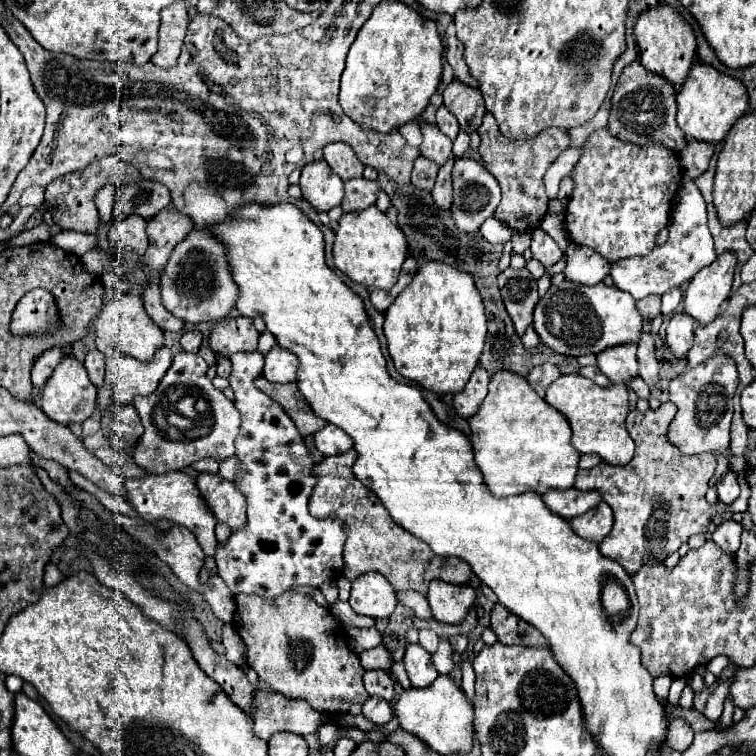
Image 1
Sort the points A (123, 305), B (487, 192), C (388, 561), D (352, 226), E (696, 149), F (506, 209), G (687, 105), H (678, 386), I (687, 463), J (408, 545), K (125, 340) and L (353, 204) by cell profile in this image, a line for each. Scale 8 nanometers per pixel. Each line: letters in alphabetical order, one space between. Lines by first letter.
A K
B
C J
D
E
F
G
H
I
L

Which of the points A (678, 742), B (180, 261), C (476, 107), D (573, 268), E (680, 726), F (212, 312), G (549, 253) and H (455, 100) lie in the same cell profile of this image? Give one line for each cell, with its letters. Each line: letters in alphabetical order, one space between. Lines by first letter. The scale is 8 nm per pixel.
A E
B F
C H
D
G

